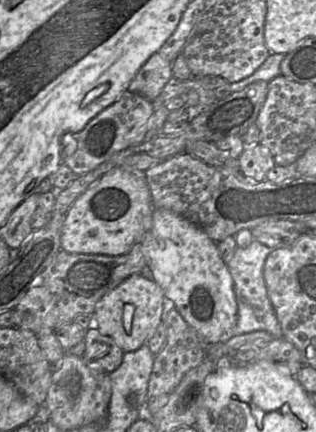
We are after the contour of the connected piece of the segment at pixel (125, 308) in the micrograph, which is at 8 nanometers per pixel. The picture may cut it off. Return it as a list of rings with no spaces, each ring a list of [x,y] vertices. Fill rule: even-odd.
[[[133,274],[99,300],[92,314],[93,325],[101,334],[111,337],[124,352],[135,351],[147,344],[148,339],[155,333],[163,321],[164,310],[165,295],[158,283],[142,274]]]

